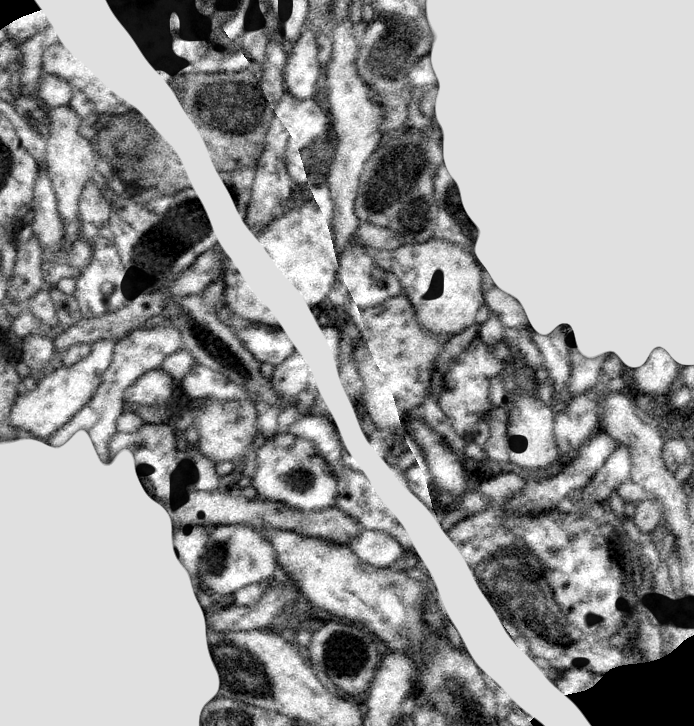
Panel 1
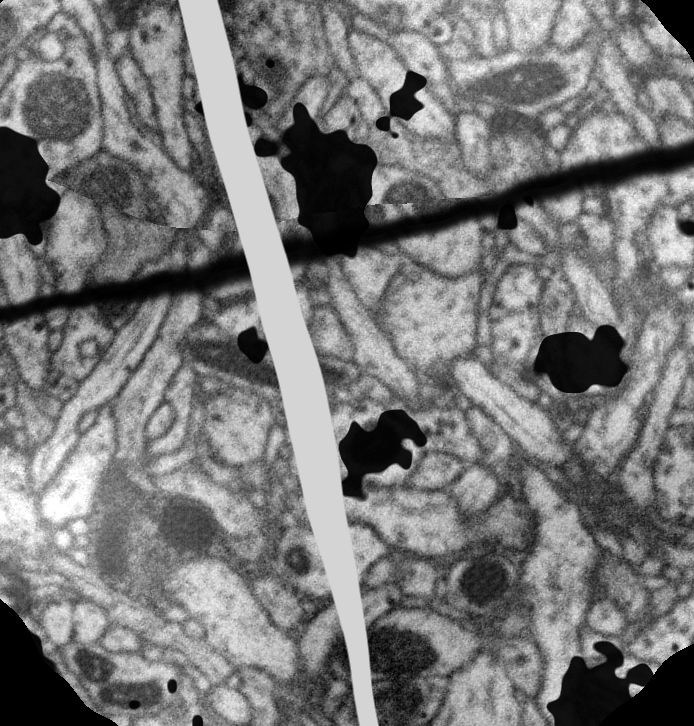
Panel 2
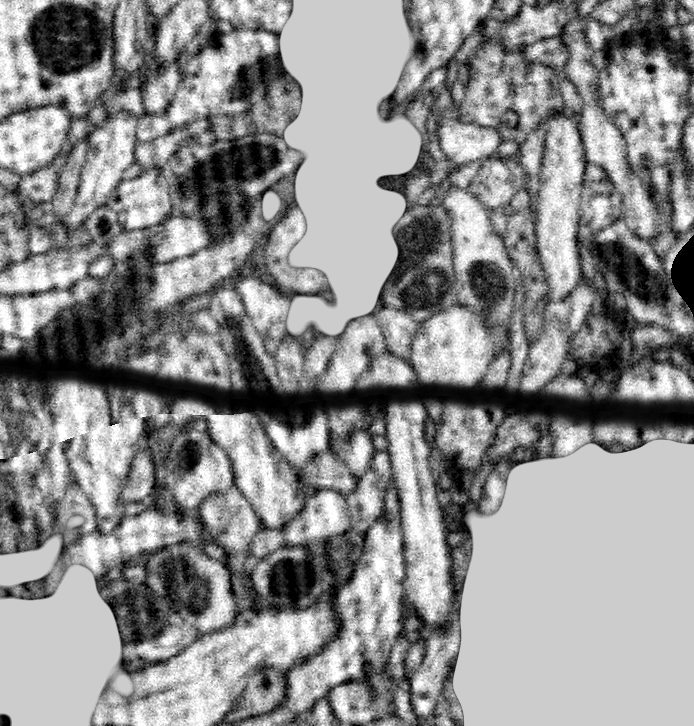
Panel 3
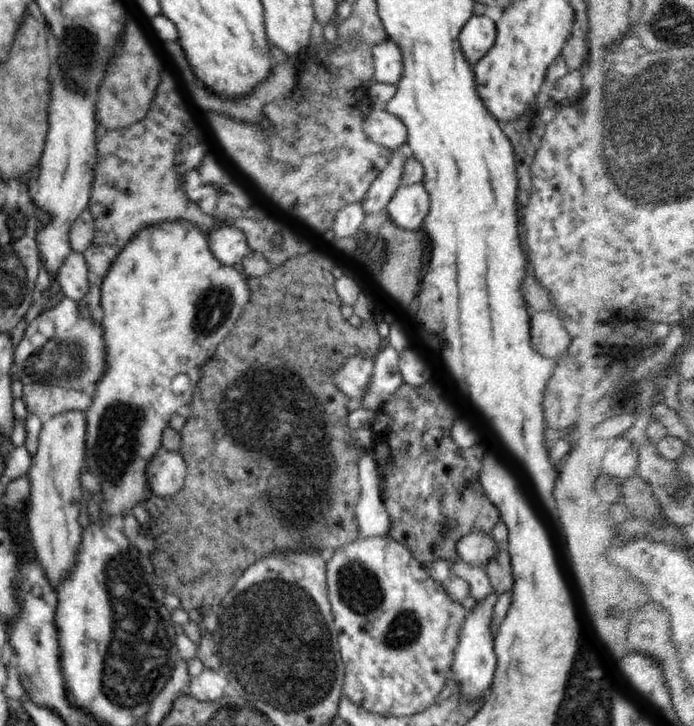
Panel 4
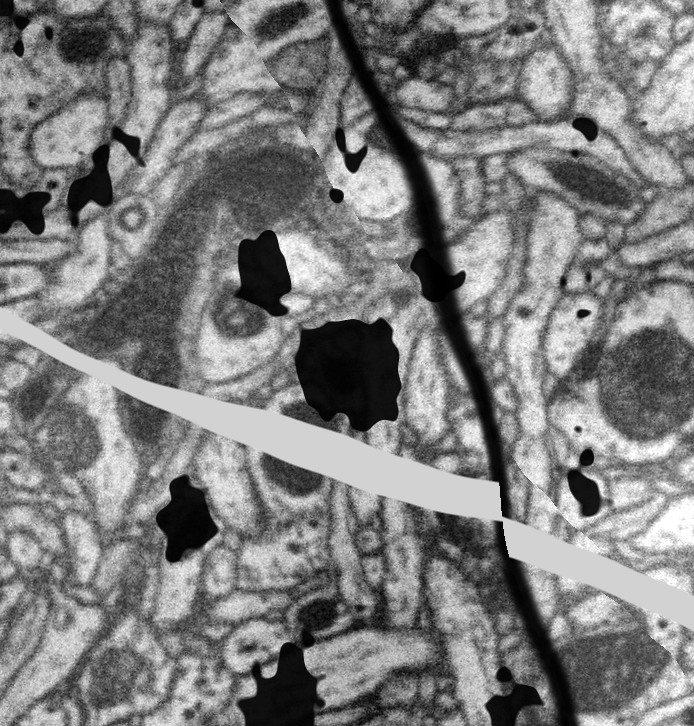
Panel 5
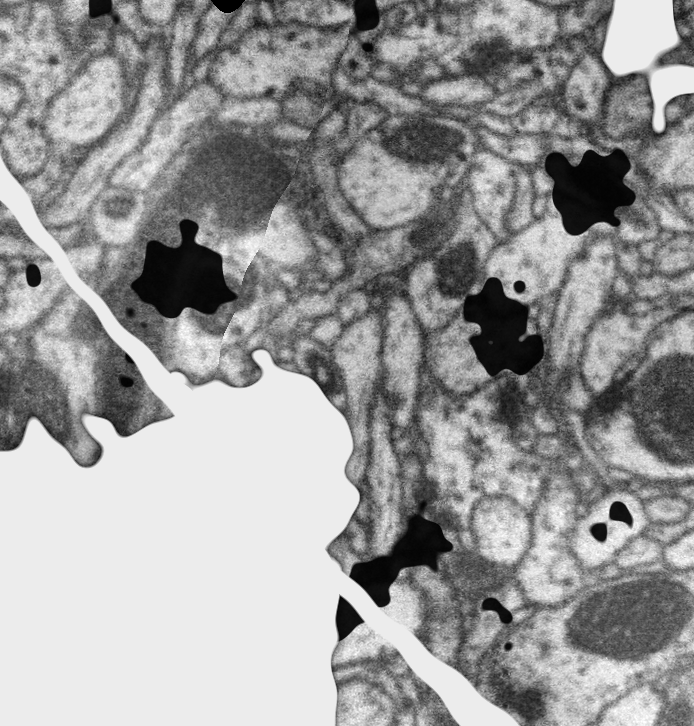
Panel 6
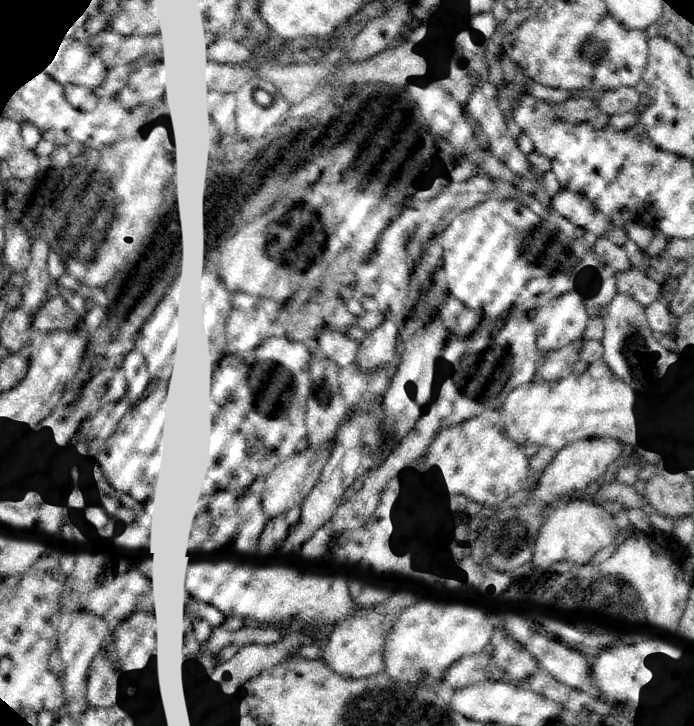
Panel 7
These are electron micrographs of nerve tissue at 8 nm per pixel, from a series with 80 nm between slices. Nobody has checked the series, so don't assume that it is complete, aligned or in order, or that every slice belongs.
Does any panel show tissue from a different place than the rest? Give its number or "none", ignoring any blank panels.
4

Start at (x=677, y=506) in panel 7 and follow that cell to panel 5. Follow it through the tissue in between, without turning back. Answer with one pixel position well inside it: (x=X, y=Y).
(x=672, y=208)

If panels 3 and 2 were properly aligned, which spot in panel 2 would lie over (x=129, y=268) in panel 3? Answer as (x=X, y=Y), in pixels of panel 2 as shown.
(x=113, y=397)

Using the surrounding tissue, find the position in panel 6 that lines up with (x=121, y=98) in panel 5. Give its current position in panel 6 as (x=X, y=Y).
(x=127, y=85)

